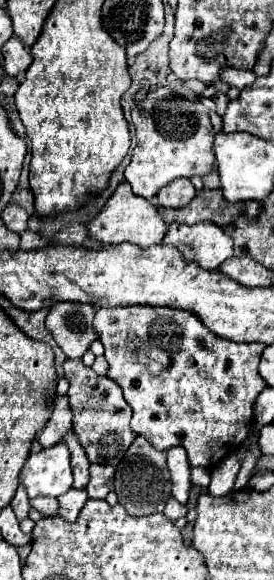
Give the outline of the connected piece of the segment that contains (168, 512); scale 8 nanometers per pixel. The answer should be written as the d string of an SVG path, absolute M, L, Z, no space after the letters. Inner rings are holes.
M169 500L167 502L167 506L165 506L165 512L163 512L169 520L179 520L179 518L183 518L185 514L187 514L187 506L183 506L183 504L179 504L177 500Z

